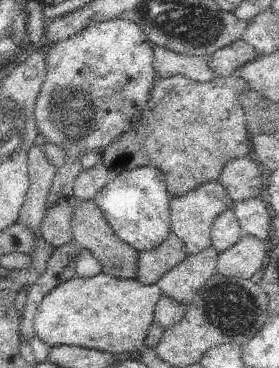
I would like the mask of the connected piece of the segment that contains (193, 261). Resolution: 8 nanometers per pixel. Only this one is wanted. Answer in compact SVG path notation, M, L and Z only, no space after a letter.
M208 246L199 254L188 255L181 264L172 268L158 280L161 295L180 302L187 308L194 300L196 292L217 273L219 253Z

